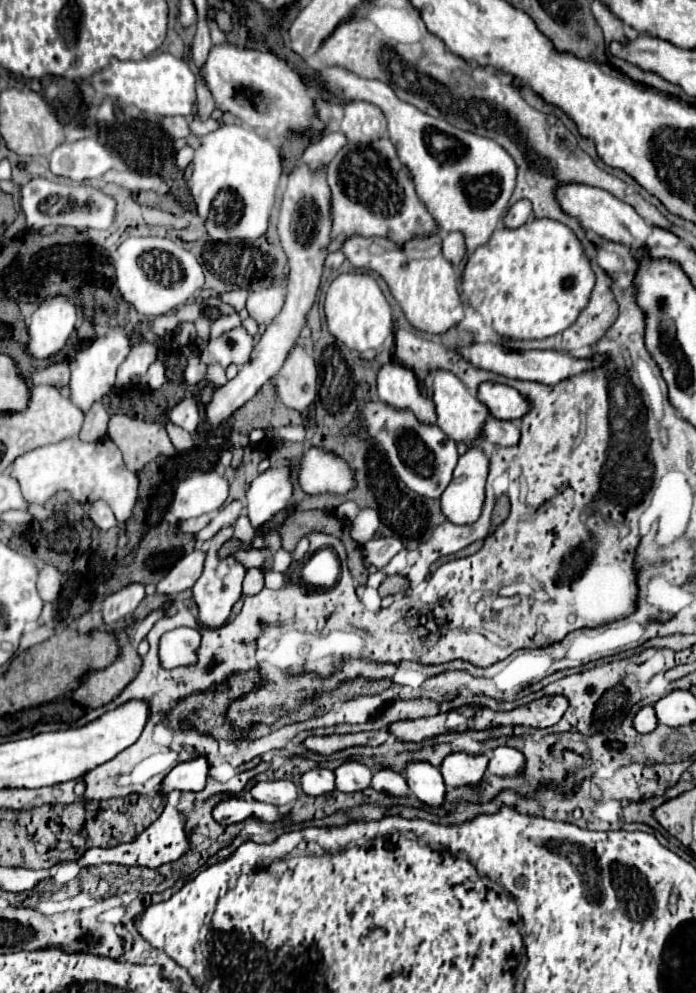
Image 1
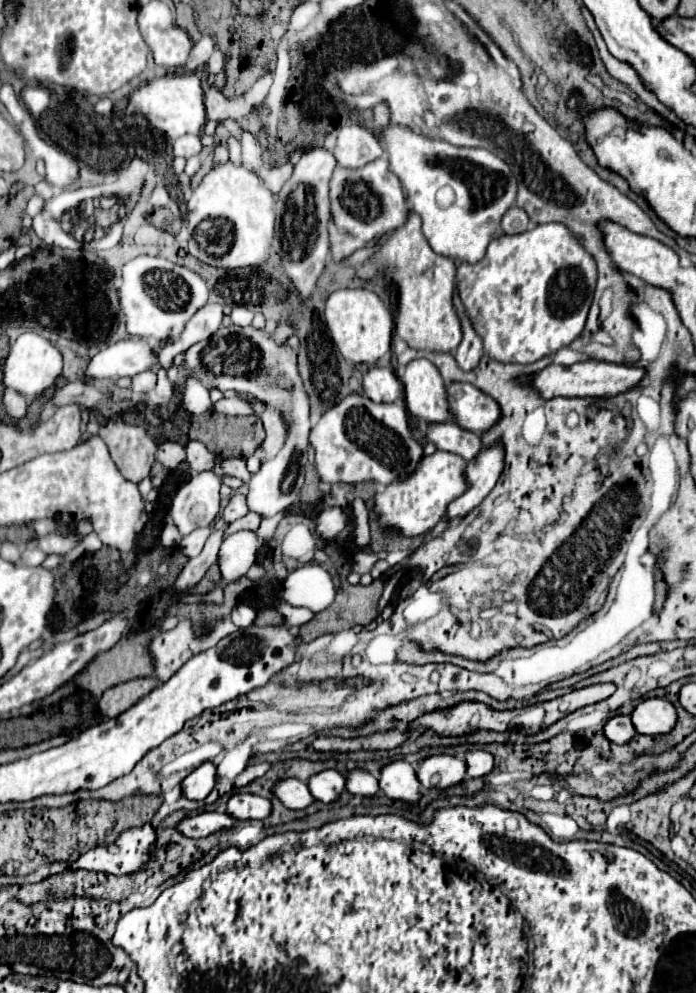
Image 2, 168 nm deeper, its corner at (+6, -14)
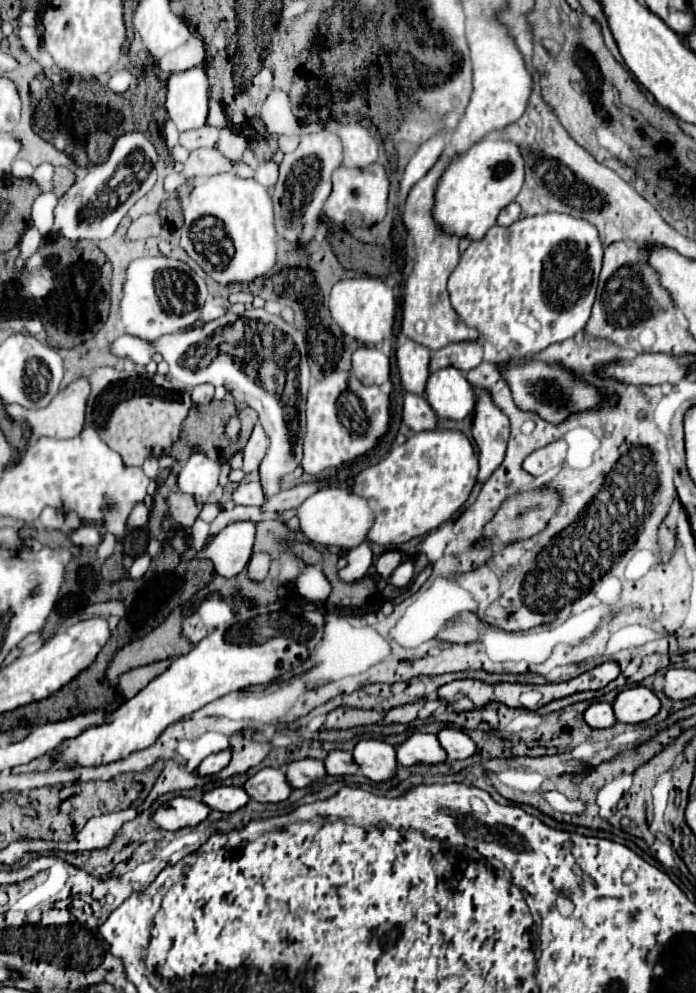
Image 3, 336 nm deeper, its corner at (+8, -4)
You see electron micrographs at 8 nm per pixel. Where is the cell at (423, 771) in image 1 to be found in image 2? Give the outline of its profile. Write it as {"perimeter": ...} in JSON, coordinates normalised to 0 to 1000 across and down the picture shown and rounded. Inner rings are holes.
{"perimeter":[[[563,766],[549,772],[546,795],[555,803],[575,805],[589,811],[598,811],[606,805],[606,789],[586,766]]]}

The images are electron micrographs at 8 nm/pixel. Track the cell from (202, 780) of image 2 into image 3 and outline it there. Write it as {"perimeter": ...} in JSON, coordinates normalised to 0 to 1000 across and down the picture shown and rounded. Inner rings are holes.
{"perimeter":[[[328,752],[328,754],[322,754],[322,756],[316,756],[316,758],[307,758],[307,760],[299,760],[287,770],[284,770],[284,780],[305,780],[305,778],[313,778],[313,776],[319,776],[328,768],[330,768],[330,764],[333,764],[333,752]]]}

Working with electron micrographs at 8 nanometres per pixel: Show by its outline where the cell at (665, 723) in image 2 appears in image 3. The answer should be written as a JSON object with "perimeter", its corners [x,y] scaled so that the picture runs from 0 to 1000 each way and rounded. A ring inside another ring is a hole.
{"perimeter":[[[914,690],[891,696],[879,708],[879,714],[885,724],[894,728],[925,728],[948,716],[948,706],[931,692]]]}

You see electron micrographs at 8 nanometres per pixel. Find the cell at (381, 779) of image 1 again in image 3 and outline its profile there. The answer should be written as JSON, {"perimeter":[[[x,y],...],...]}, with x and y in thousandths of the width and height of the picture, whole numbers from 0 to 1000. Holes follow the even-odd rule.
{"perimeter":[[[474,756],[466,762],[466,772],[471,780],[509,780],[514,770],[509,770],[503,756]]]}

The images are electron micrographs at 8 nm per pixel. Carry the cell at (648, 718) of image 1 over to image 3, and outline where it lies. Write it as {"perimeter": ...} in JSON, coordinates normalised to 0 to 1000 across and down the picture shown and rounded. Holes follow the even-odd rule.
{"perimeter":[[[851,708],[842,716],[839,716],[839,726],[848,732],[856,734],[868,734],[868,732],[879,732],[882,730],[882,716],[876,708]]]}

